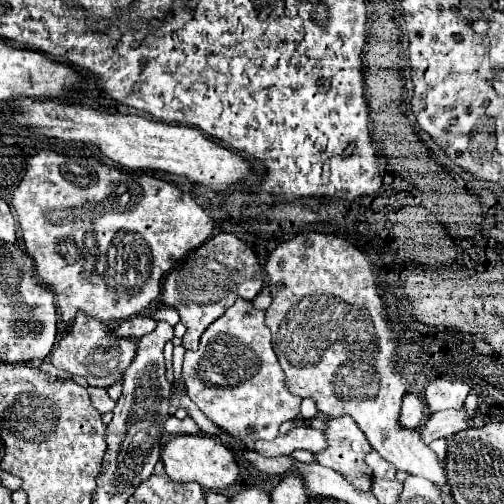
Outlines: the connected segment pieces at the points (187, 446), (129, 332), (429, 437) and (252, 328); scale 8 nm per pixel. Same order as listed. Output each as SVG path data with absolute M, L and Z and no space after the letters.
M176 436L172 438L164 452L162 462L166 466L166 474L174 482L198 482L204 490L222 490L232 486L238 480L238 464L232 452L212 436Z
M134 316L134 320L126 320L116 328L118 338L136 338L140 340L142 336L150 334L156 328L156 322L148 316Z
M462 408L460 412L438 412L438 414L428 416L422 428L418 428L418 434L422 442L428 446L432 440L446 438L464 428L468 428L468 422L466 422L466 410Z
M236 300L224 316L206 328L200 338L200 348L184 356L186 394L206 418L226 432L234 432L234 436L246 440L250 446L256 440L274 440L282 422L298 418L302 402L286 386L286 376L272 350L264 316L252 302Z

